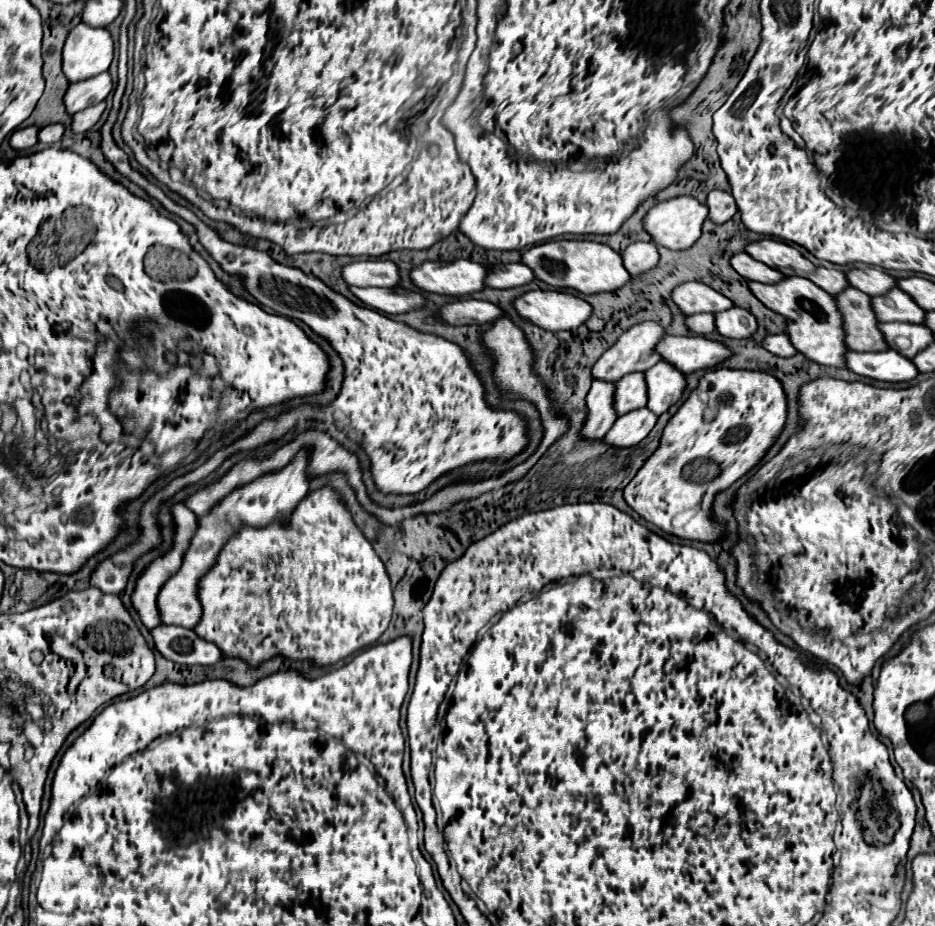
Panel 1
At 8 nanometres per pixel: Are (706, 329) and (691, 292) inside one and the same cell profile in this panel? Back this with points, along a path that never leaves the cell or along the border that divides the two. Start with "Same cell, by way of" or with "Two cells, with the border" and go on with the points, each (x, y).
Two cells, with the border (687, 318), (692, 315), (697, 315), (698, 313), (711, 313), (715, 316)

